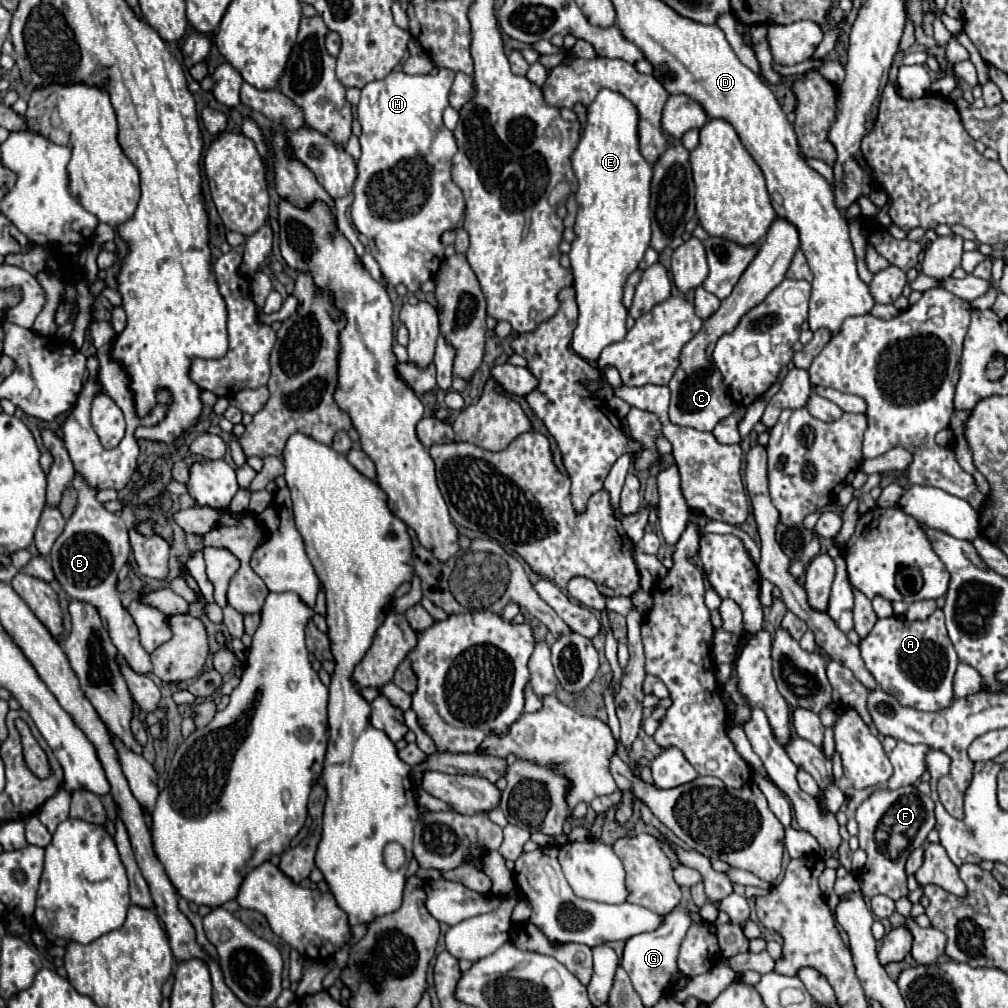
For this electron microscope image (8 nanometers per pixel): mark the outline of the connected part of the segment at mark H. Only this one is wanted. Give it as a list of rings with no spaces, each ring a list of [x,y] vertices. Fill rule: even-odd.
[[[439,68],[439,72],[437,72],[435,76],[431,76],[431,74],[409,76],[409,74],[401,72],[401,70],[393,70],[387,78],[369,82],[369,84],[361,90],[361,100],[359,100],[359,104],[357,104],[357,118],[359,118],[359,122],[361,122],[363,132],[361,132],[361,138],[359,138],[359,142],[361,142],[361,158],[359,158],[359,162],[357,162],[359,174],[357,174],[357,180],[355,180],[355,186],[353,186],[353,196],[355,196],[355,200],[353,200],[353,204],[351,204],[351,220],[353,220],[355,228],[357,228],[361,234],[365,234],[365,236],[369,238],[369,242],[371,242],[371,244],[369,244],[369,252],[371,252],[373,258],[379,262],[381,272],[383,272],[383,278],[385,278],[389,284],[393,284],[393,286],[403,284],[403,286],[407,288],[407,292],[417,292],[417,290],[421,288],[423,282],[431,280],[431,278],[437,274],[437,270],[439,270],[439,266],[441,266],[441,260],[443,260],[443,256],[445,256],[445,248],[443,248],[443,244],[441,244],[441,234],[443,234],[445,230],[455,230],[457,224],[459,224],[459,220],[461,220],[461,216],[463,216],[463,212],[465,212],[463,194],[461,194],[459,186],[457,186],[457,184],[453,182],[453,178],[451,178],[451,166],[453,166],[453,156],[455,156],[455,152],[457,152],[457,142],[455,142],[453,132],[447,130],[447,128],[443,126],[443,120],[441,120],[445,106],[449,106],[449,90],[451,90],[451,84],[453,84],[453,76],[455,76],[455,74],[453,74],[451,70],[447,70],[447,68]],[[369,194],[387,194],[387,206],[371,206]],[[373,208],[395,208],[395,220],[377,216]]]

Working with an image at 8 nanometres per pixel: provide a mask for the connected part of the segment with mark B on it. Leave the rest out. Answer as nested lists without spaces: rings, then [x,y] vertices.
[[[75,476],[71,484],[79,492],[79,502],[73,516],[67,520],[65,530],[51,548],[53,574],[71,598],[81,598],[85,602],[95,602],[95,606],[99,606],[103,626],[107,626],[107,632],[111,634],[111,640],[117,646],[119,654],[137,674],[149,674],[153,670],[149,654],[139,644],[137,626],[133,618],[127,614],[127,610],[121,606],[117,594],[117,572],[129,560],[131,554],[127,526],[119,516],[107,512],[103,504],[95,500],[95,490],[91,490],[83,482],[83,478]]]

